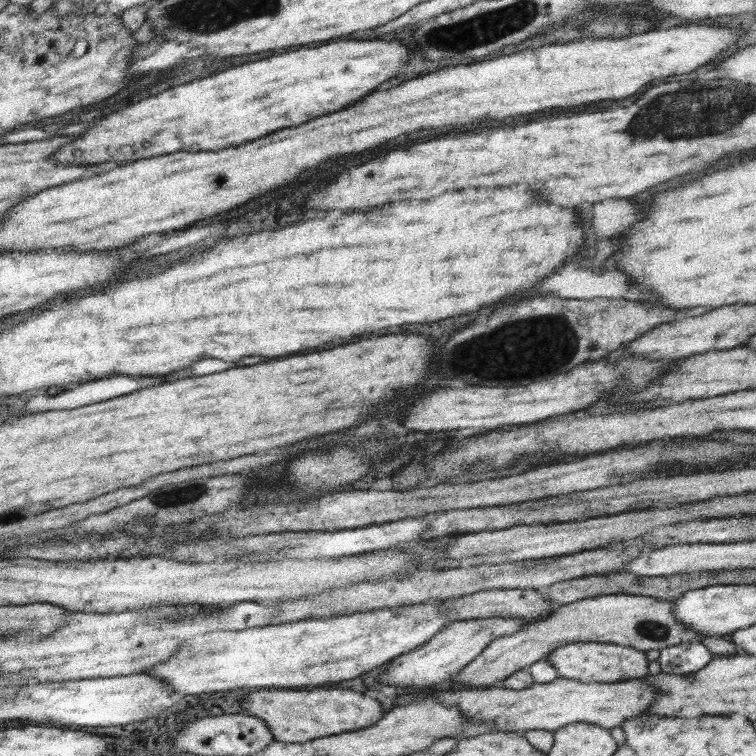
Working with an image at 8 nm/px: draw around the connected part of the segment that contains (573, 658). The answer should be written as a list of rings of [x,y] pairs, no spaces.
[[[573,642],[559,646],[551,651],[545,659],[560,677],[579,680],[580,682],[612,682],[643,678],[649,674],[647,654],[631,646],[607,642]]]

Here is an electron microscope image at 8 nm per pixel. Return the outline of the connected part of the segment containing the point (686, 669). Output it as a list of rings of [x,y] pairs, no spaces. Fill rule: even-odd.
[[[689,642],[661,649],[657,662],[666,674],[689,675],[702,670],[714,657],[701,642]]]

